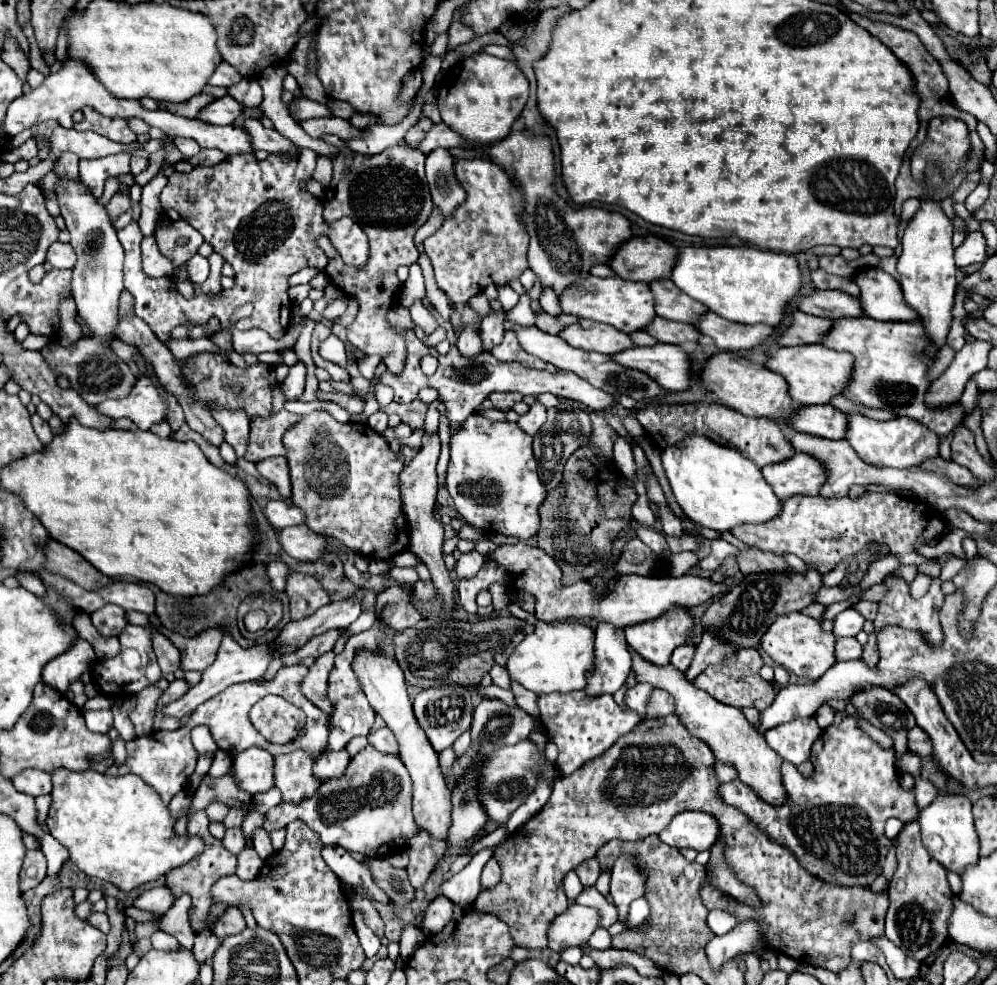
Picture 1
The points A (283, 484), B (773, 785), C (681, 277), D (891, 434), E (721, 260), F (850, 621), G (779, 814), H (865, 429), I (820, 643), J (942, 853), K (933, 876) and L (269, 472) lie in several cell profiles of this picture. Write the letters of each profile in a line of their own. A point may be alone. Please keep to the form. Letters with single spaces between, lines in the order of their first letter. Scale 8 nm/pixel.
A L
B
C E
D H
F
G
I
J
K

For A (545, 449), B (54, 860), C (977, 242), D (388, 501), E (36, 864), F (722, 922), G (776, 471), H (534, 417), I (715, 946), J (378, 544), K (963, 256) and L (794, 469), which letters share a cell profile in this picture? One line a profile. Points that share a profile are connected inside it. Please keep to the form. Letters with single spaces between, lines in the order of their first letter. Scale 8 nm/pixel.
A
B
C K
D J
E
F
G L
H
I

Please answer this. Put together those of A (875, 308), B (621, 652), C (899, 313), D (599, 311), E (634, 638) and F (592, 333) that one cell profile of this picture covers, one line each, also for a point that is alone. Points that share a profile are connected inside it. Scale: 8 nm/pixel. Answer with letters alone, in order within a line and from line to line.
A C
B
D
E
F

